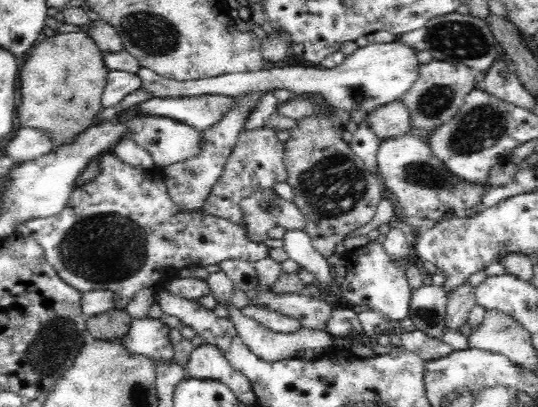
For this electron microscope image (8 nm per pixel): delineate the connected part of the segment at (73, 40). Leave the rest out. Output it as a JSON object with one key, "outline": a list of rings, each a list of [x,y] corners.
{"outline":[[[56,32],[53,36],[44,37],[32,49],[32,54],[26,58],[26,64],[20,68],[22,102],[18,106],[18,126],[50,133],[54,151],[64,144],[70,144],[94,125],[94,120],[103,109],[101,96],[106,87],[109,72],[105,64],[104,54],[88,32]]]}

